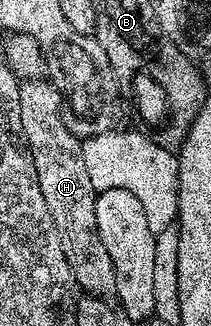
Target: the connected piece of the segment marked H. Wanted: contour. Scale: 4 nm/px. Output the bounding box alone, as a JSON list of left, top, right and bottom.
[18,78,116,297]

